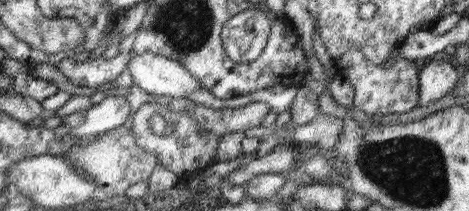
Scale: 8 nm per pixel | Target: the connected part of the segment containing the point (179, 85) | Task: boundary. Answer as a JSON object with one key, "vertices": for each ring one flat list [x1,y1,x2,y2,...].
{"vertices":[[133,54,127,68,142,90,155,95,188,99,188,95,200,90,201,82,193,77,182,64,158,54]]}

